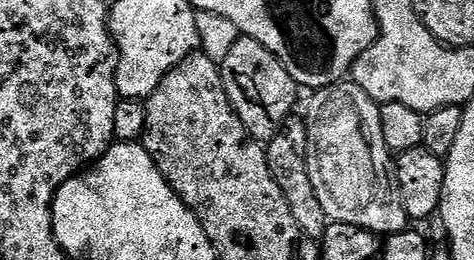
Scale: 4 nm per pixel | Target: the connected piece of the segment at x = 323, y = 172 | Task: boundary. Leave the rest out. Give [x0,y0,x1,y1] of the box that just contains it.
[308,81,410,237]

